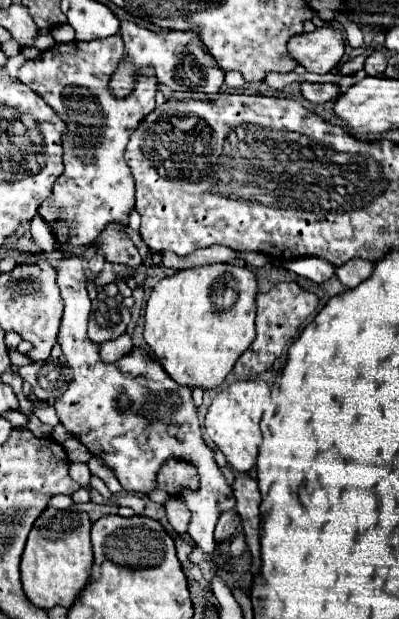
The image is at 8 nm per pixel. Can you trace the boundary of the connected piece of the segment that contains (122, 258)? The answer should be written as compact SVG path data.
M108 225L104 233L100 235L100 241L96 247L106 255L108 263L122 263L128 267L140 267L142 257L132 245L132 241L126 235L126 229L120 229L120 225Z

